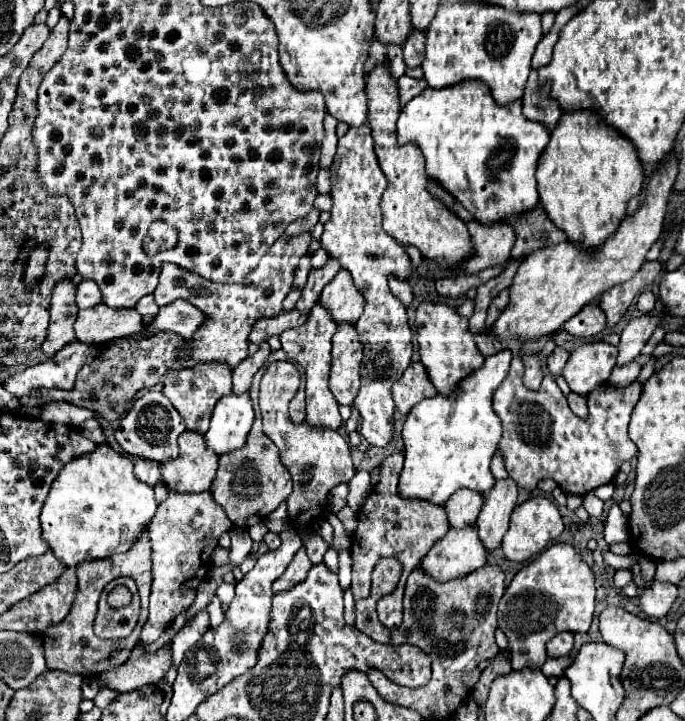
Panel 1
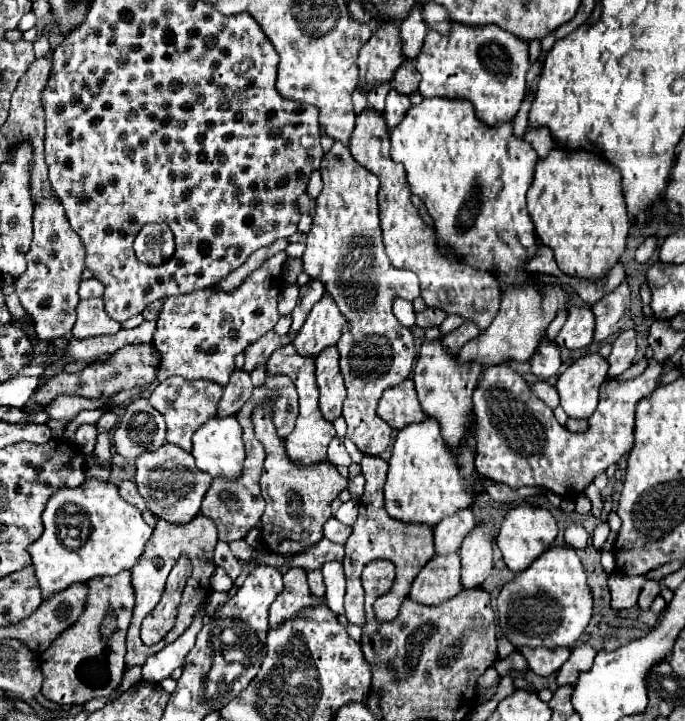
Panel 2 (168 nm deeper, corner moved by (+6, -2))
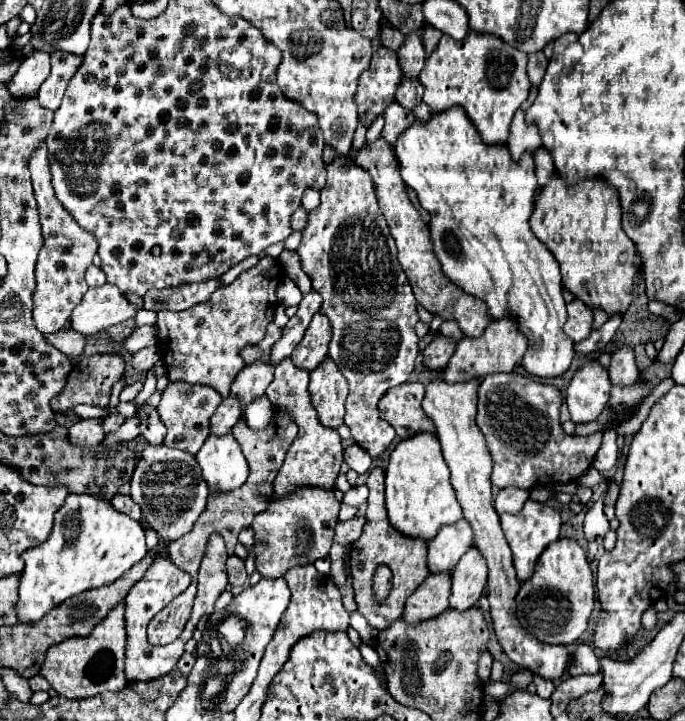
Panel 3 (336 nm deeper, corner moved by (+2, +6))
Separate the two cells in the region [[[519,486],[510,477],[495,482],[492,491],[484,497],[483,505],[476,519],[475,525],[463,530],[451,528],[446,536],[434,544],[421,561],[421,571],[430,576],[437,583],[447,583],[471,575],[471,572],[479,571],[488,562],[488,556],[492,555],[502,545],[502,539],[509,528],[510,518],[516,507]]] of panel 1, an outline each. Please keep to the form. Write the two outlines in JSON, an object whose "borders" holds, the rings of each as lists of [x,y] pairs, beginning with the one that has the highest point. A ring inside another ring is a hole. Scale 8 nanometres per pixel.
{"borders":[[[[507,477],[495,482],[492,491],[484,497],[475,527],[488,556],[502,545],[512,512],[517,505],[518,490],[516,482]]],[[[477,527],[451,528],[421,561],[421,571],[437,583],[447,583],[479,571],[488,562]]]]}

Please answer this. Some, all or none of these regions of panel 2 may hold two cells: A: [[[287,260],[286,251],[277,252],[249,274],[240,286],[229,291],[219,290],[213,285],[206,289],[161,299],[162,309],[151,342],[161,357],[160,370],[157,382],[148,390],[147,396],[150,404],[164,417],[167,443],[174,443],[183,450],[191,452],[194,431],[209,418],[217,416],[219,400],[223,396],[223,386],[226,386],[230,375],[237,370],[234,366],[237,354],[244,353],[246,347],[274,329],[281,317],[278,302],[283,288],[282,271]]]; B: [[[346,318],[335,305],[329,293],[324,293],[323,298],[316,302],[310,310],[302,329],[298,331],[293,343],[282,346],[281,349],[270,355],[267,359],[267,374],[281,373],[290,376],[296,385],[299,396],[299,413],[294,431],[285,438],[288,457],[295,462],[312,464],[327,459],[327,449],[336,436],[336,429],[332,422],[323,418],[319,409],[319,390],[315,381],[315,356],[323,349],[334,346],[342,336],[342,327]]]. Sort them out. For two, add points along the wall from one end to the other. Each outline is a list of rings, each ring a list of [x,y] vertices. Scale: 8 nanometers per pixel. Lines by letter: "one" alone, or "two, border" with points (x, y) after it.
A: two, border (157, 381), (177, 374), (188, 380), (205, 378), (216, 381), (222, 387)
B: two, border (293, 343), (294, 348), (299, 353), (314, 357)

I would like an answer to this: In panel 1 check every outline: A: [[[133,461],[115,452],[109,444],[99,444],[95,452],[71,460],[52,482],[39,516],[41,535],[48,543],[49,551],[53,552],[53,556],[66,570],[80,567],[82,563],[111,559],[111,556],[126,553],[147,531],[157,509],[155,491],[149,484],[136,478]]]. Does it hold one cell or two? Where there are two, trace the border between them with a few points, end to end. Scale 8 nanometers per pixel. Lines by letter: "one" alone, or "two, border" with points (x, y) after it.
A: one

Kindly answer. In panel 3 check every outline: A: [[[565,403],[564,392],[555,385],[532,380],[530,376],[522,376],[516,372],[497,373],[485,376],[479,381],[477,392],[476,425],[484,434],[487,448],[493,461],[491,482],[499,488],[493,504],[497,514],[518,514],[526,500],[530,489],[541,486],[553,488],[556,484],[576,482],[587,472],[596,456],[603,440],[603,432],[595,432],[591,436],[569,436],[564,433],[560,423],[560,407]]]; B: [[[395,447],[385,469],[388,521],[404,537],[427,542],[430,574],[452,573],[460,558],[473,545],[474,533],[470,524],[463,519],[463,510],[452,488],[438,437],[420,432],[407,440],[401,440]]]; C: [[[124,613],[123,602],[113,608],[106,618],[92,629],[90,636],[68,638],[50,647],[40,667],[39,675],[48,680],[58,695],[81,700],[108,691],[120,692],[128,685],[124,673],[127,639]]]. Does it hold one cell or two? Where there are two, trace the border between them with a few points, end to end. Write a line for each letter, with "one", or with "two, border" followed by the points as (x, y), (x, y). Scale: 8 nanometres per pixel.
A: two, border (500, 489), (513, 485), (528, 491)
B: two, border (462, 519), (450, 525), (445, 525), (427, 543)
C: one

